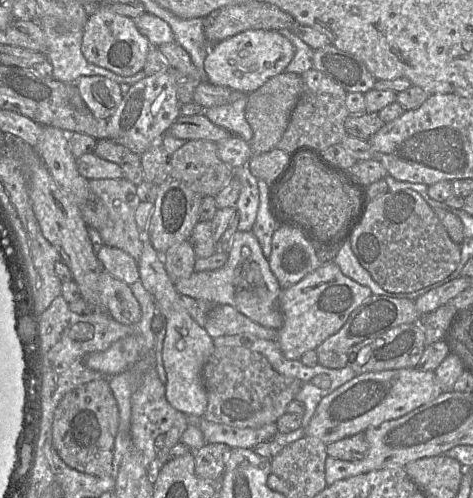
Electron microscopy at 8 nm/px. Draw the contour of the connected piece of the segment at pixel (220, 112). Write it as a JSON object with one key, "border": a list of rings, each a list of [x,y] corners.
{"border":[[[247,96],[225,105],[204,108],[204,115],[215,125],[249,142],[253,132],[245,118]]]}

